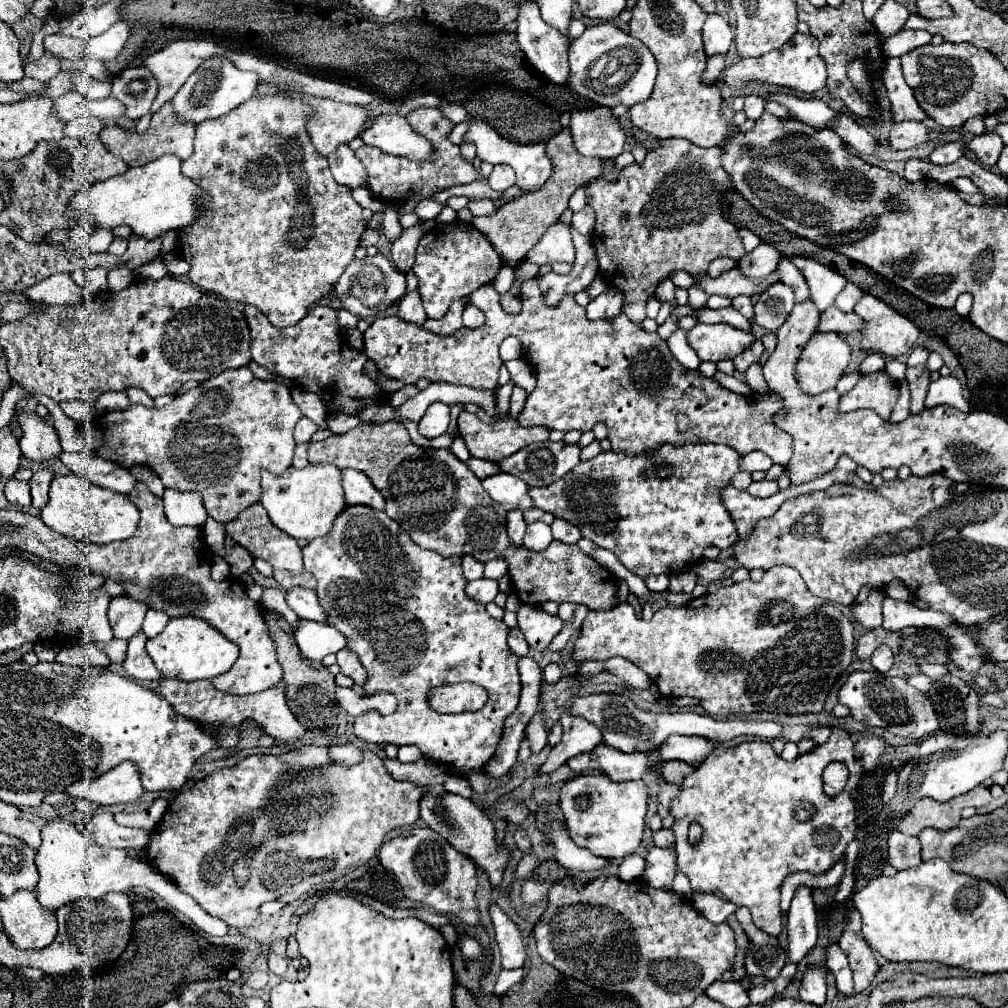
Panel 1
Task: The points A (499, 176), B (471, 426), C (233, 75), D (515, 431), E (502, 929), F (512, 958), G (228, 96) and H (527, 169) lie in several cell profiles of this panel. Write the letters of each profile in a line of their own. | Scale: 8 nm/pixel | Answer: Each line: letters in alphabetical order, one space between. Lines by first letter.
A
B D
C G
E F
H

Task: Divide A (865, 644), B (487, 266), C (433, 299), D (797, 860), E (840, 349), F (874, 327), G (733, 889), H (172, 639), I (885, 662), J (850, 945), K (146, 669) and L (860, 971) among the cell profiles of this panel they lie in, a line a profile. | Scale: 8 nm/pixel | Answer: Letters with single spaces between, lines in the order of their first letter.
A
B C
D G
E
F
H
I
J L
K

